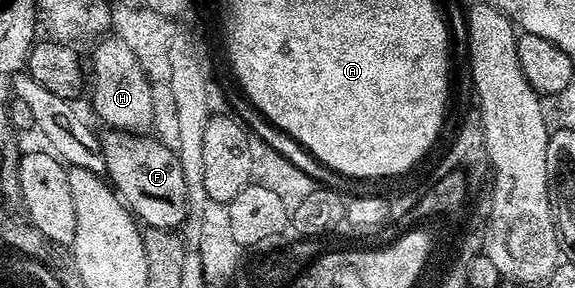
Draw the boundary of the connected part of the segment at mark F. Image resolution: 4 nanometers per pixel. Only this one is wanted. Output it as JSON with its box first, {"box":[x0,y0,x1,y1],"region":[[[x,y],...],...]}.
{"box":[101,128,188,230],"region":[[[110,128],[101,133],[105,175],[123,204],[146,228],[178,230],[188,215],[186,172],[174,157],[174,148],[161,139],[125,128]]]}

